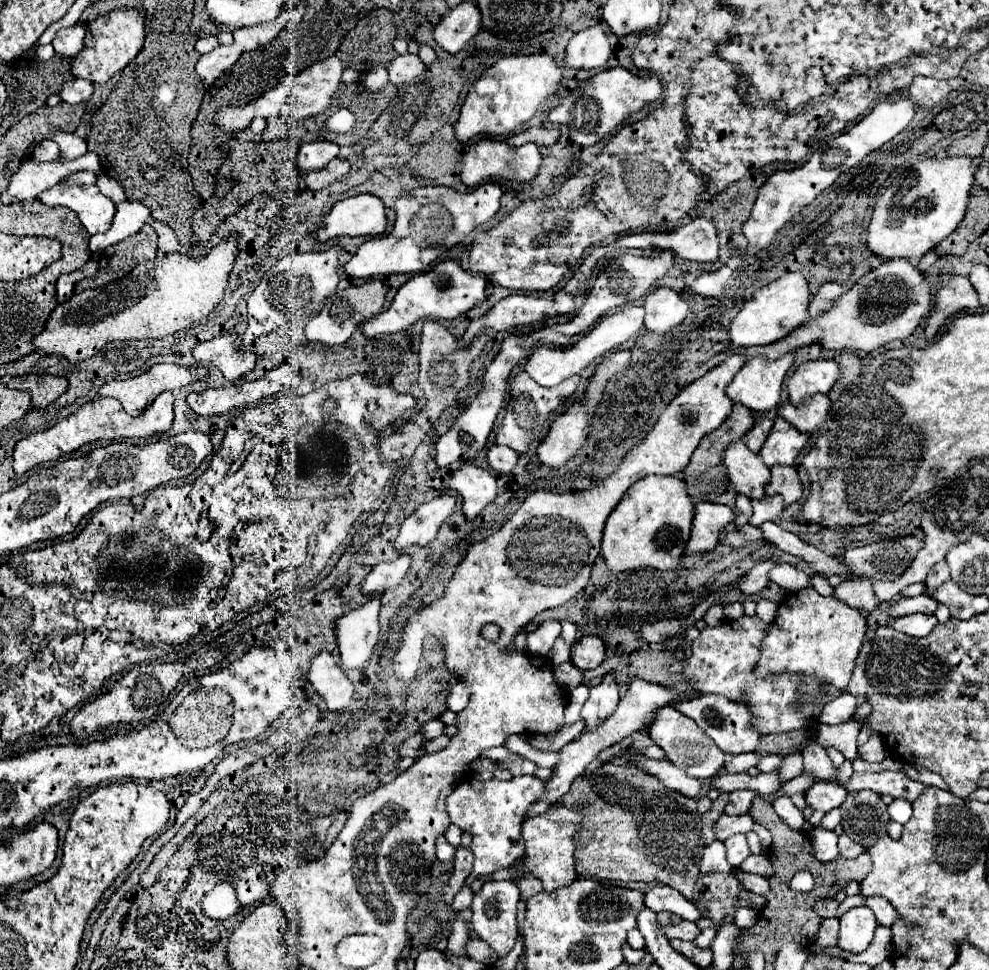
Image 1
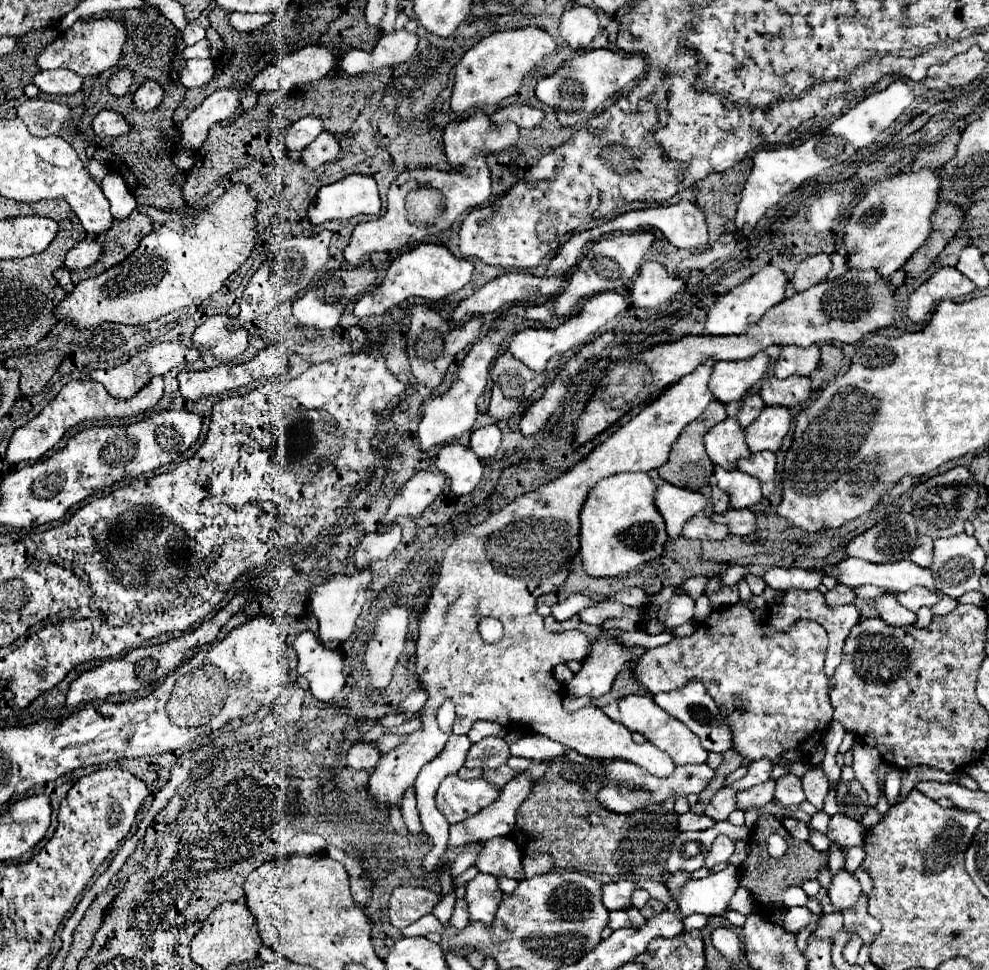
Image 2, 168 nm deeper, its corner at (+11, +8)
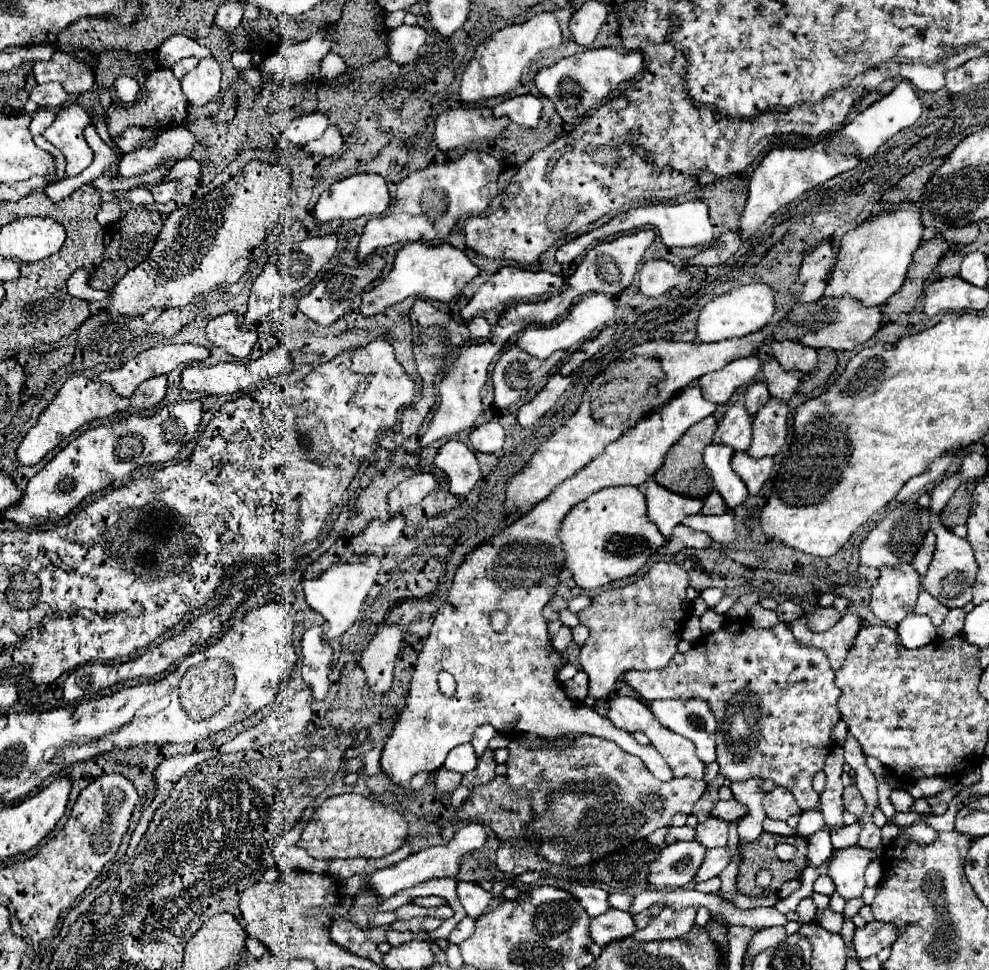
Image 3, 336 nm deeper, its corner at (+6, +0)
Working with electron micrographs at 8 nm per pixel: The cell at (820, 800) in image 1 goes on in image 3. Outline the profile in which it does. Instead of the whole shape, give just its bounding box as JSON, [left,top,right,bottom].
[765,788,801,820]

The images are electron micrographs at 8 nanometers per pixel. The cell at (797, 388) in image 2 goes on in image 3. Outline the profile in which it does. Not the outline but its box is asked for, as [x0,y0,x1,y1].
[763,360,803,400]

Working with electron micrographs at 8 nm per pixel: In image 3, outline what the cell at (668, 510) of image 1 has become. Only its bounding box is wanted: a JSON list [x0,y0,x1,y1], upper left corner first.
[561,486,665,590]

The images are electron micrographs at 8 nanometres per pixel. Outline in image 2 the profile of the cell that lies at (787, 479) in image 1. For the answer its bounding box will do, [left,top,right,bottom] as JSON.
[738,452,776,496]

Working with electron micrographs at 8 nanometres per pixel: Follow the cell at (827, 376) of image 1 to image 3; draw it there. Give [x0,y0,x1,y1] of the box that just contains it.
[771,342,817,374]

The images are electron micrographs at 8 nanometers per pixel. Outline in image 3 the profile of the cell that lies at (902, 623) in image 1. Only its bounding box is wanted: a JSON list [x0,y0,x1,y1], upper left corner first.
[871,564,919,628]

